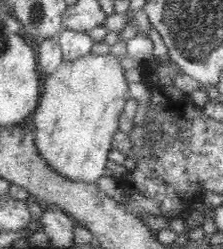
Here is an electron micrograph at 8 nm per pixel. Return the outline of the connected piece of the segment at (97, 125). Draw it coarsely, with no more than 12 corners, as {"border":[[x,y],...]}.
{"border":[[118,56],[64,60],[34,137],[72,180],[106,174],[130,82]]}

